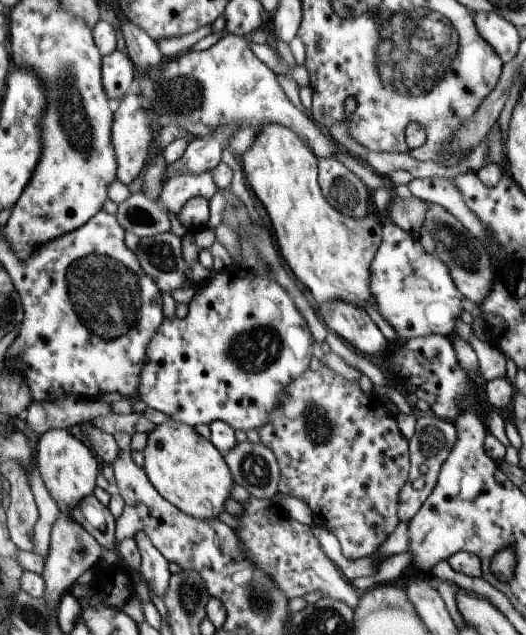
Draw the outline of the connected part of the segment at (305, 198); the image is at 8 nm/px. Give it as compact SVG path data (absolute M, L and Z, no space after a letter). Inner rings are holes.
M263 123L256 127L257 132L254 141L241 156L237 157L237 159L241 171L243 172L243 177L249 193L254 198L259 199L260 203L262 203L265 208L282 259L286 261L286 265L288 265L288 269L292 271L292 275L294 275L294 277L296 277L296 279L298 279L298 281L308 289L308 293L312 295L312 299L314 299L316 305L325 301L344 300L345 302L352 302L353 304L363 308L362 305L364 301L371 297L368 291L369 267L381 240L381 226L367 215L363 218L348 217L342 215L339 211L336 211L331 205L328 205L328 202L323 198L322 192L317 184L317 157L303 140L301 140L290 128L275 123Z

